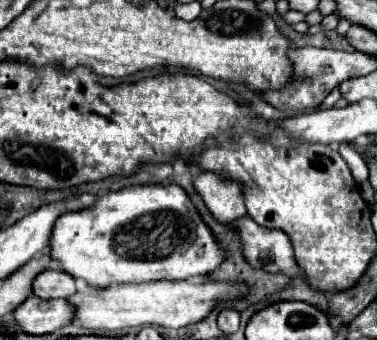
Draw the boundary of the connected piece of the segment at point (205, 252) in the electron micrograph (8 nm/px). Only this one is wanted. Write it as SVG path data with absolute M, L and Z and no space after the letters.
M177 184L127 186L117 192L97 196L91 206L83 208L83 212L65 212L55 222L49 256L61 264L63 272L85 280L89 286L101 288L107 284L141 284L153 280L187 280L205 276L225 258L211 230L201 222L201 216L197 214L189 196Z

